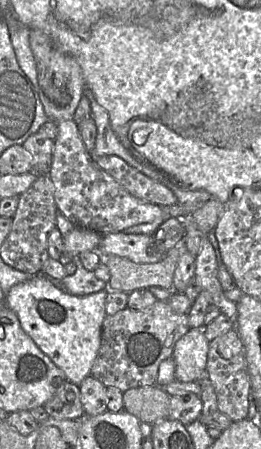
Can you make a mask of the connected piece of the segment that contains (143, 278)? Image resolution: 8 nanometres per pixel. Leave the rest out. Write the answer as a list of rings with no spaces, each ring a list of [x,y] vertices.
[[[185,236],[183,242],[171,249],[160,262],[135,263],[116,255],[103,254],[101,261],[110,270],[108,287],[131,293],[136,289],[149,287],[173,288],[173,276],[180,256],[186,251]]]

